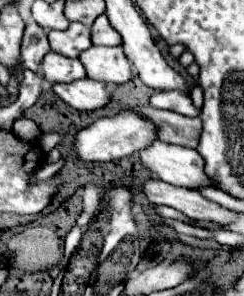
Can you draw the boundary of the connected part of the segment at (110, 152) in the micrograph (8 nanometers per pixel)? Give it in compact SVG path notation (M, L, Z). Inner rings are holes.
M121 111L115 117L97 119L93 125L79 131L75 137L75 143L73 143L73 151L83 161L119 161L123 157L129 157L129 155L149 147L155 139L157 139L157 127L149 119L141 117L141 113Z

